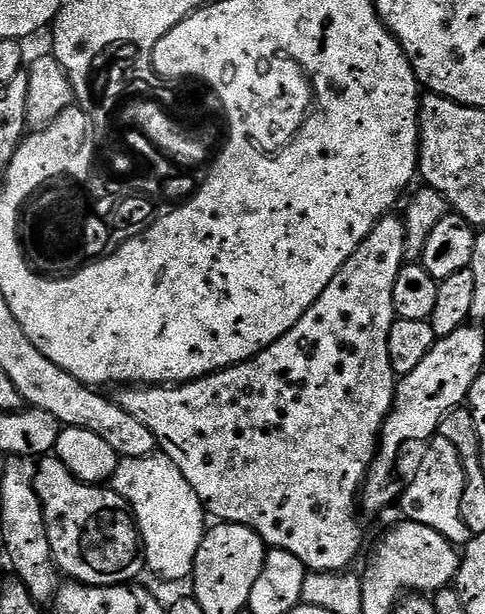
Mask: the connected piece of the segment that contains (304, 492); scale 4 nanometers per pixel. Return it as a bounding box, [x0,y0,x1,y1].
[116,216,406,572]

